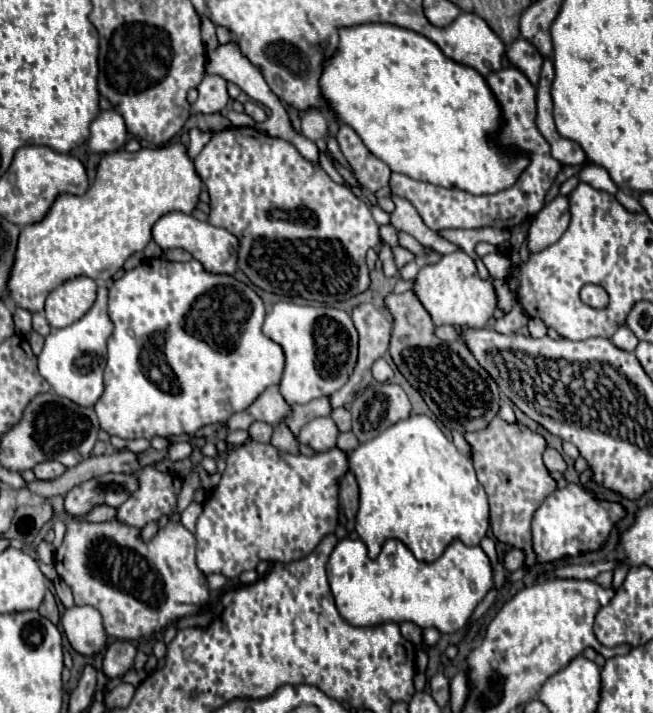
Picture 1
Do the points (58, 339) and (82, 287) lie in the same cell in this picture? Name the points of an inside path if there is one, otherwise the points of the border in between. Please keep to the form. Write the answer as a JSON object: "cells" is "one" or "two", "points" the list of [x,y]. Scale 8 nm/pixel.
{"cells":"two","points":[[52,329],[66,328],[67,326],[74,324],[77,320],[80,320],[91,309],[91,306],[95,303],[99,284]]}

